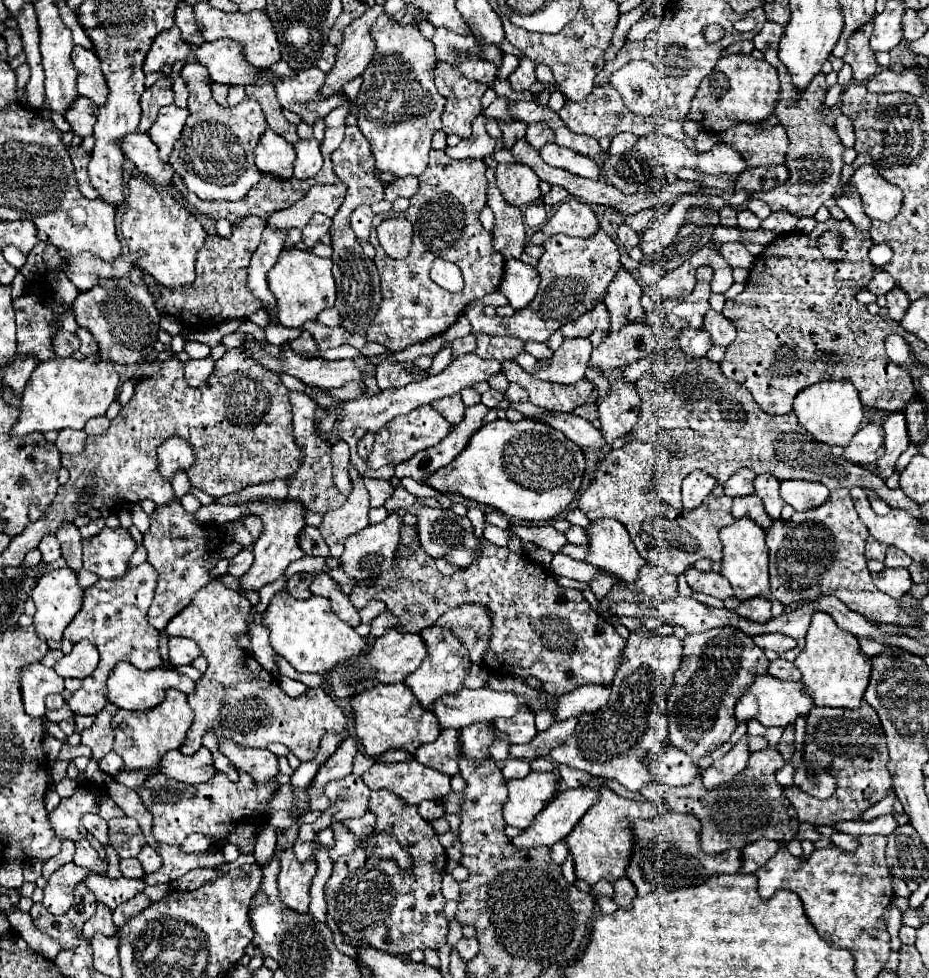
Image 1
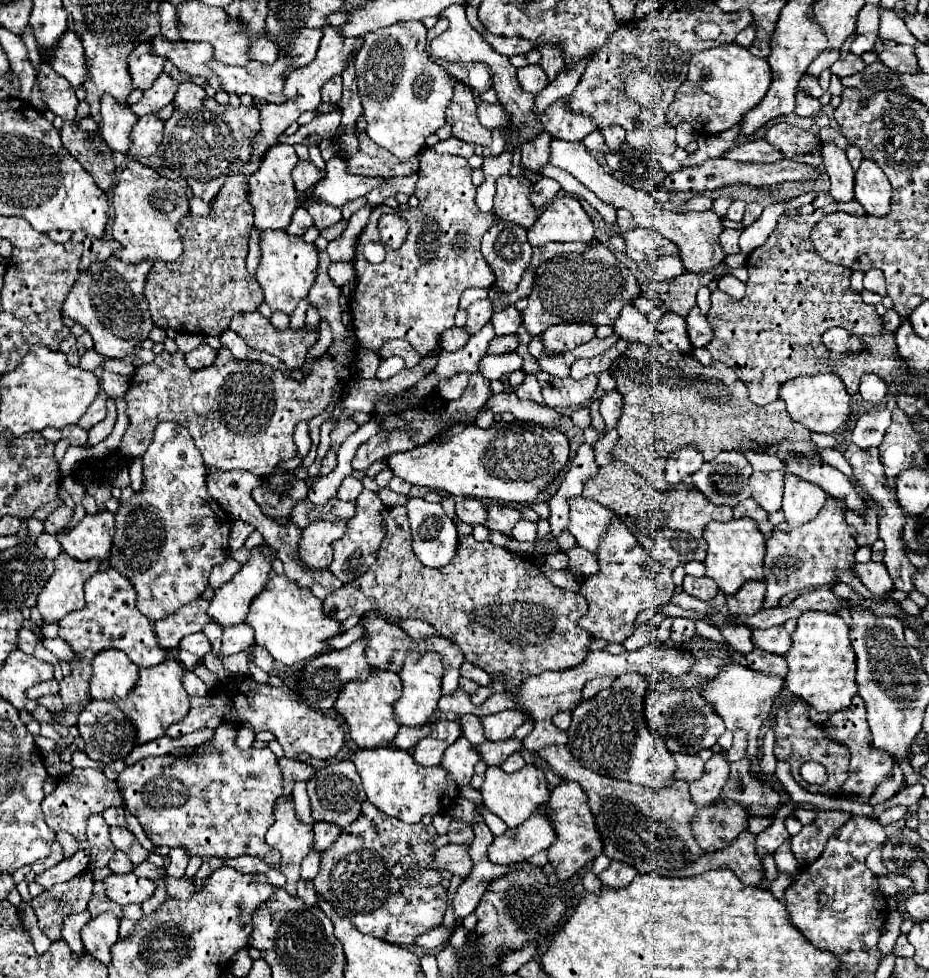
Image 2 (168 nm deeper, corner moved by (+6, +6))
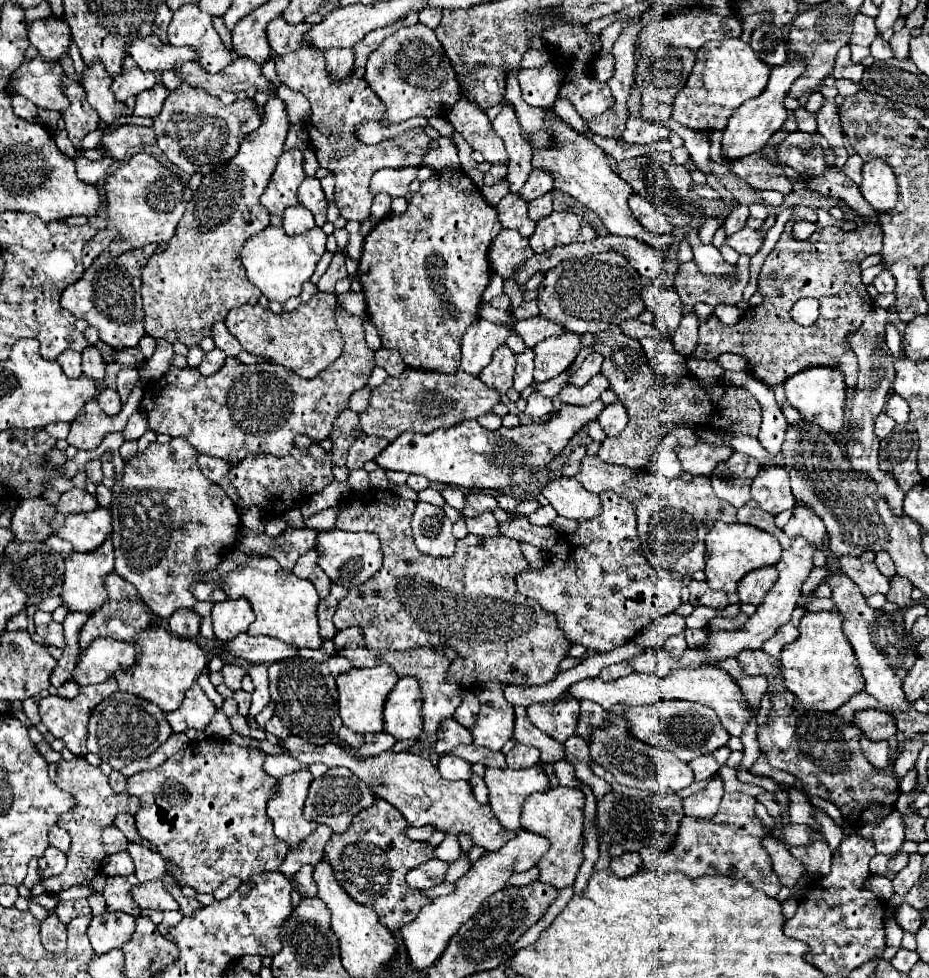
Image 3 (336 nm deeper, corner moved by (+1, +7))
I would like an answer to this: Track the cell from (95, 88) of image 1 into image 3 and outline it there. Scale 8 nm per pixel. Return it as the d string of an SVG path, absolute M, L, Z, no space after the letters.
M43 18L27 24L31 44L39 50L39 54L47 62L57 62L59 56L69 54L69 44L71 44L71 30L65 24L65 20L59 18Z

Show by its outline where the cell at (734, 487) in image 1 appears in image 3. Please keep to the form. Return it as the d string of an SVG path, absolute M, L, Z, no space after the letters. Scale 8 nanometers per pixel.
M733 452L733 456L725 462L719 462L715 472L709 476L713 492L719 498L733 504L735 508L745 506L751 500L749 486L751 486L753 478L757 476L759 468L761 466L757 460L753 460L745 454Z

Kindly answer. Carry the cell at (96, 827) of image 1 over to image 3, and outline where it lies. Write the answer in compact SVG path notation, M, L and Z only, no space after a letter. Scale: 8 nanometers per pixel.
M109 824L103 834L101 834L101 842L103 842L103 848L107 854L113 854L113 852L123 852L127 848L127 838L121 834L121 830L117 830L117 826Z

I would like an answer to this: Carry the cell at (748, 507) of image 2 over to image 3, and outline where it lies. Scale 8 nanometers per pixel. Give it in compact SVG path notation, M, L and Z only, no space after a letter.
M749 500L745 506L739 508L739 512L737 512L737 520L743 522L743 524L757 526L757 528L761 528L761 530L765 530L765 532L771 532L773 536L779 538L779 542L781 542L783 548L789 546L789 538L783 534L781 528L775 526L773 516L771 516L771 514L765 514L765 512L759 508L759 504L757 504L755 500Z

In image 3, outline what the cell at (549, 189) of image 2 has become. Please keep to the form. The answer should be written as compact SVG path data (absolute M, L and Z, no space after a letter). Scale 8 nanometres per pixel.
M549 192L549 194L543 194L541 198L535 198L533 202L529 202L529 218L531 220L539 220L539 218L543 218L543 216L549 216L551 214L551 198L553 198L553 194Z

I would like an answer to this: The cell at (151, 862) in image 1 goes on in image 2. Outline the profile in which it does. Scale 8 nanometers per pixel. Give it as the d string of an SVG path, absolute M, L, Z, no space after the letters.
M152 853L144 865L138 865L134 869L134 873L138 877L148 877L150 881L158 883L158 881L166 881L166 871L162 871L162 869L164 869L164 859L160 855Z

